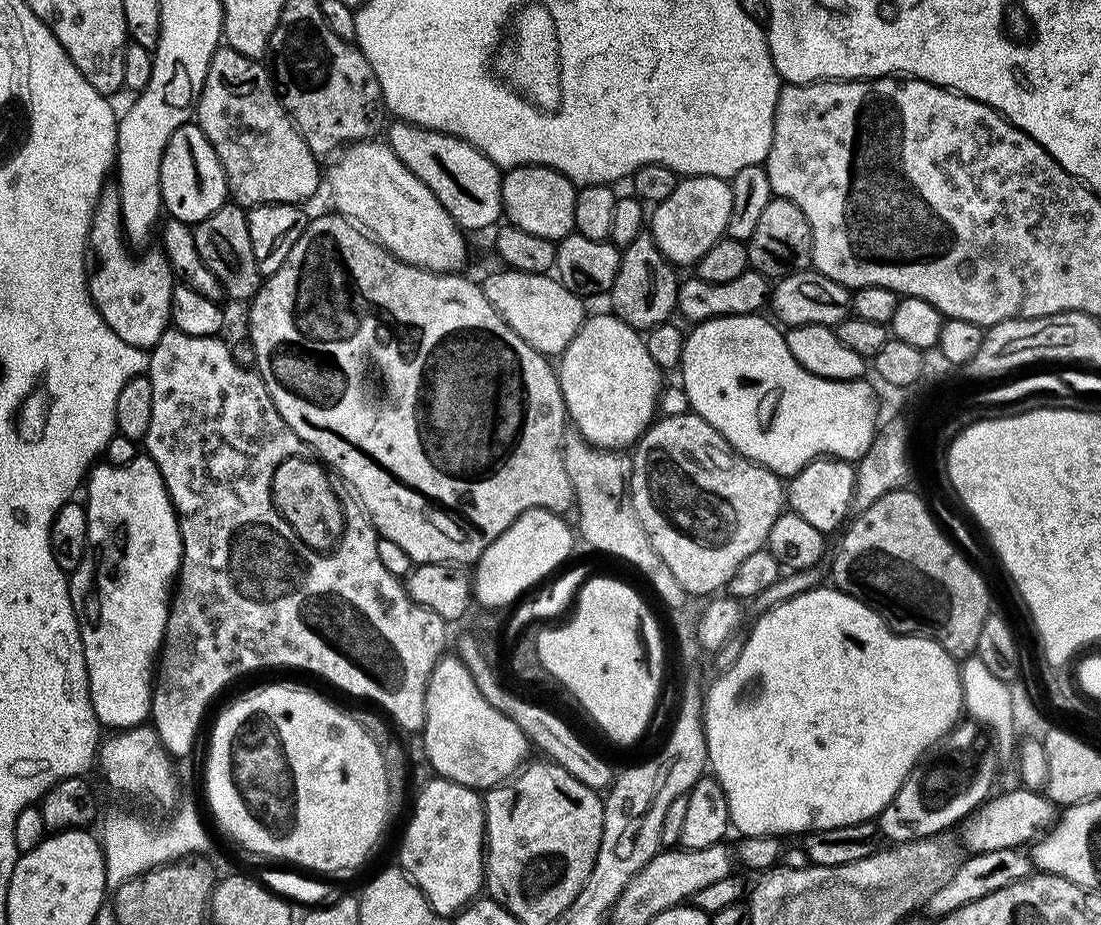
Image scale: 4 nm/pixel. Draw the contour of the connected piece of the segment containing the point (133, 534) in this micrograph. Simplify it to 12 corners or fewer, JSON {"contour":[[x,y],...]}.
{"contour":[[152,460],[100,462],[70,576],[108,730],[152,710],[184,543]]}

